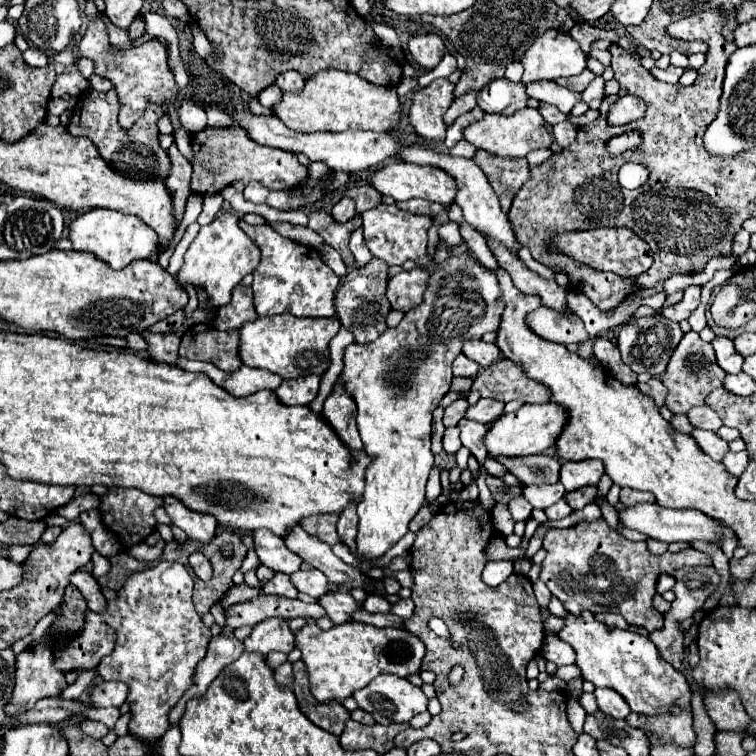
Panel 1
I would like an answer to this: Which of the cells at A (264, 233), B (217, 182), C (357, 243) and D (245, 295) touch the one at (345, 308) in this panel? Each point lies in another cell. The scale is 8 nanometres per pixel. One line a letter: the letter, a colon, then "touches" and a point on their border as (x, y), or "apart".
A: touches (334, 295)
B: apart
C: touches (365, 264)
D: apart

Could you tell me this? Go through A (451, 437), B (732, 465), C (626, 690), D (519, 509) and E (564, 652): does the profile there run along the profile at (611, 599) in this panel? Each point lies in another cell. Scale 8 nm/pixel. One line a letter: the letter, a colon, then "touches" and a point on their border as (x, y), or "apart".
A: apart
B: apart
C: touches (582, 612)
D: apart
E: apart

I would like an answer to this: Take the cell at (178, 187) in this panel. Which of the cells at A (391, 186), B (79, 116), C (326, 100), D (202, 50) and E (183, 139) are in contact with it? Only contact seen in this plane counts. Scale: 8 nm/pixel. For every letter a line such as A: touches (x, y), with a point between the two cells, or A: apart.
A: apart
B: touches (171, 165)
C: apart
D: apart
E: touches (181, 153)

